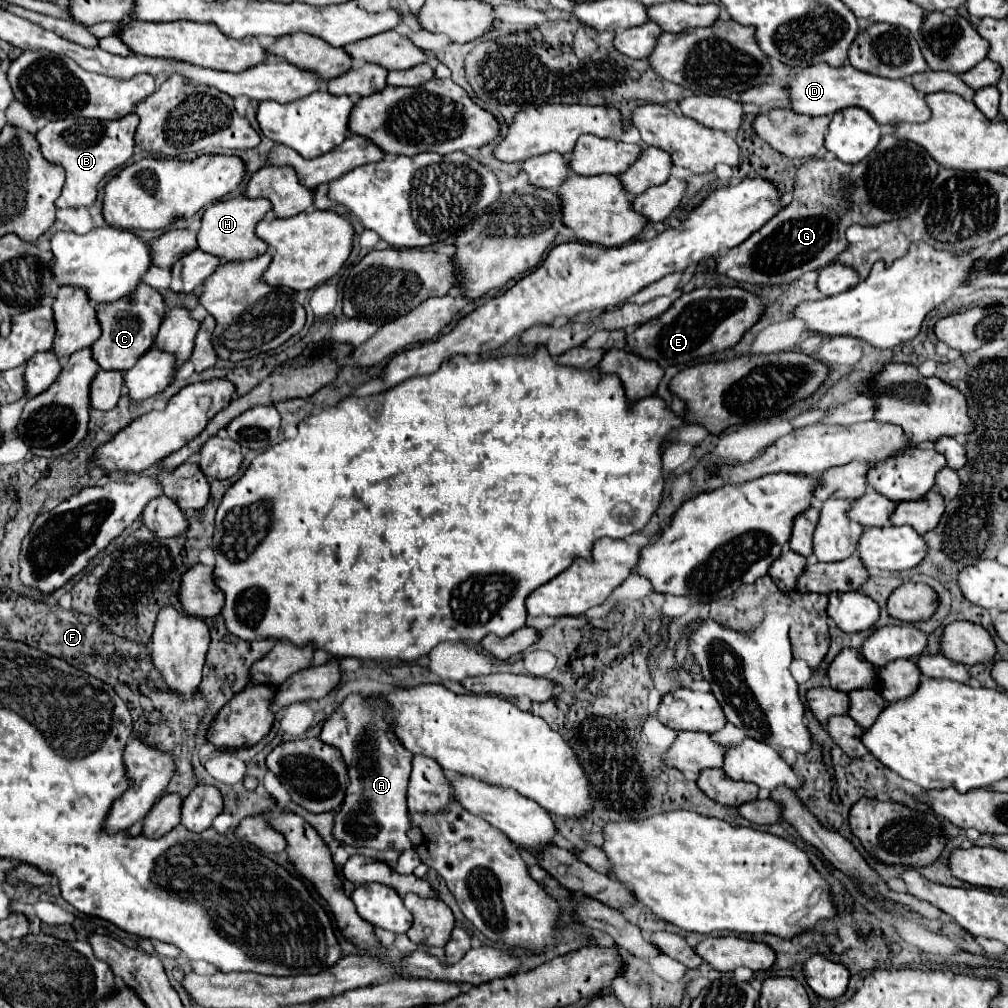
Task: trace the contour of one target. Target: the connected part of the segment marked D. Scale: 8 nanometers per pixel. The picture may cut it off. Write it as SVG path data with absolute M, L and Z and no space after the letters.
M825 63L795 69L795 79L789 83L791 109L805 115L829 115L845 107L861 107L879 125L895 127L899 123L925 123L931 117L931 111L925 103L925 97L911 85L901 79L877 77L871 73L857 71L851 65L843 67L825 67Z

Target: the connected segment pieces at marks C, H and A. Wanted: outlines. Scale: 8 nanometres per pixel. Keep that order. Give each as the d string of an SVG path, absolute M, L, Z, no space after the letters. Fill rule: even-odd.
M141 283L137 295L129 295L129 299L121 299L121 303L97 303L95 311L103 327L101 337L91 347L95 361L99 363L101 369L127 371L153 345L161 325L161 317L165 315L165 303L155 289Z
M239 197L239 199L229 199L229 201L219 201L211 207L205 209L203 213L203 223L197 233L199 237L199 247L207 253L227 257L229 261L237 259L251 259L267 251L269 245L261 241L255 233L255 225L265 217L265 213L271 209L269 199L249 199L249 197Z
M349 695L341 707L325 721L319 739L335 745L347 763L351 785L347 787L345 803L335 813L333 837L351 847L371 847L377 851L407 851L413 849L409 839L411 823L407 815L407 781L411 773L411 755L389 735L389 727L365 711L365 699L371 695Z

